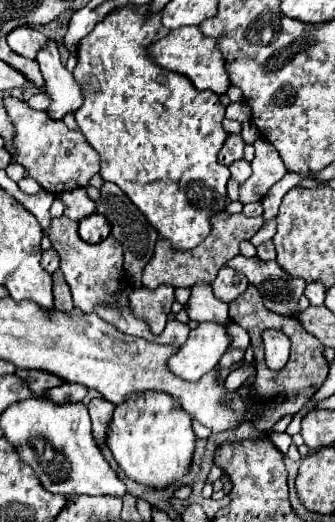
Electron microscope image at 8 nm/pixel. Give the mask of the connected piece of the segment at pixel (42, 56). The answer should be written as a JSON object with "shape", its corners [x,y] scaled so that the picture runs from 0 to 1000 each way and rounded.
{"shape":[[[149,77],[143,88],[113,100],[113,123],[137,153],[131,176],[149,184],[149,203],[137,207],[143,222],[185,230],[197,218],[221,218],[245,203],[245,172],[215,138],[185,126],[167,80]]]}

